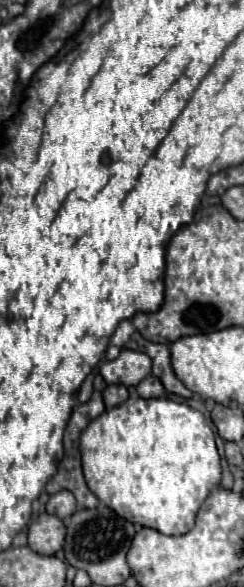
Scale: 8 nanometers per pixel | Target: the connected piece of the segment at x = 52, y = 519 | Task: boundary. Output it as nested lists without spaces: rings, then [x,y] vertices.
[[[41,514],[35,522],[29,524],[27,530],[27,546],[37,554],[55,554],[63,548],[65,526],[57,516]]]

